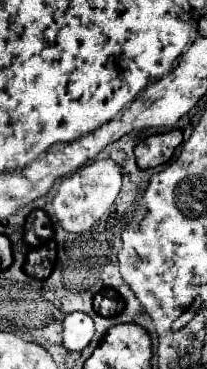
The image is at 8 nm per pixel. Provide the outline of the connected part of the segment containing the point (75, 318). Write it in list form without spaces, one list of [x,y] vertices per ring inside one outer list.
[[[69,313],[63,321],[63,347],[69,351],[81,351],[87,347],[93,333],[93,319],[87,313]]]

